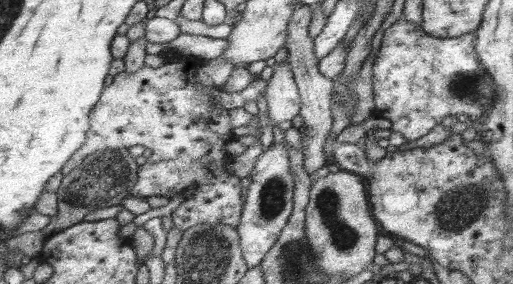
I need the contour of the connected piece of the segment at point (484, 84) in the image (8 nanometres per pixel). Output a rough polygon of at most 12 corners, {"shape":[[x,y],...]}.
{"shape":[[402,16],[374,60],[376,113],[406,141],[497,97],[476,34]]}

